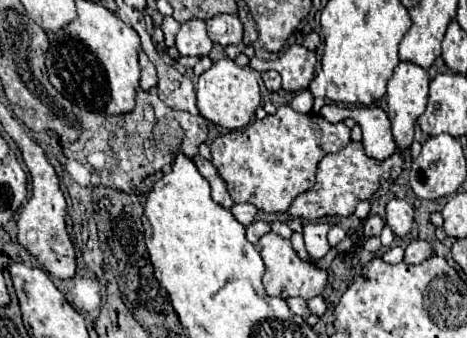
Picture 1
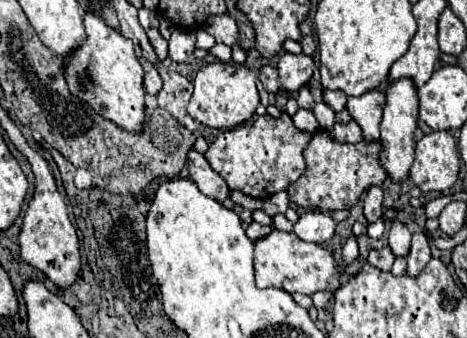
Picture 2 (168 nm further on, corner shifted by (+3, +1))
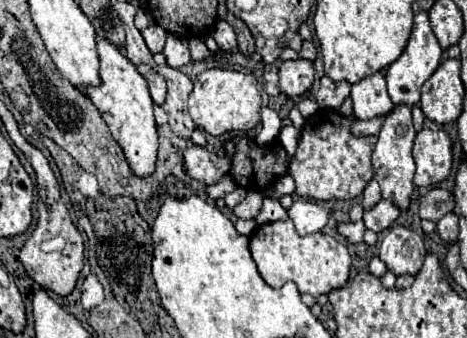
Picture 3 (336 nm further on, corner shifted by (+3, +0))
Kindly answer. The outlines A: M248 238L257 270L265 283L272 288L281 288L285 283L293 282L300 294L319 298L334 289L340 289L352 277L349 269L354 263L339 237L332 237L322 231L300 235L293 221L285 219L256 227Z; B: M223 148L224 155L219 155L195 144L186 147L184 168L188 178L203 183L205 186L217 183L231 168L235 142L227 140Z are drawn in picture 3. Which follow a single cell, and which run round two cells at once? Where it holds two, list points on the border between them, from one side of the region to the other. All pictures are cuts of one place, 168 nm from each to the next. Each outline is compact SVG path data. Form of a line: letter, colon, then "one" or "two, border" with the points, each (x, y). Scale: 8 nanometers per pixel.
A: one
B: one

